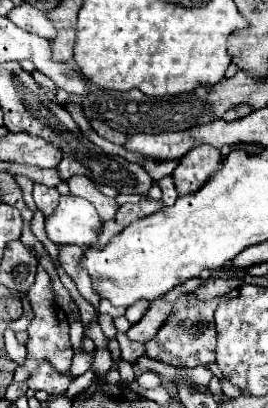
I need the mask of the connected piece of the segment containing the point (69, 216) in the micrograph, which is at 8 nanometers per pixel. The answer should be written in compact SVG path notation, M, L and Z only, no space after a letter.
M60 197L58 209L46 219L48 239L56 245L92 247L102 233L102 219L94 205L82 197Z

